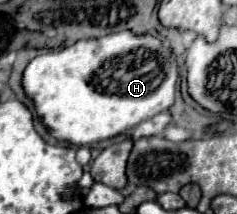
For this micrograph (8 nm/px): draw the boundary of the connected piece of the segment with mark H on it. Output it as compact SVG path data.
M123 31L101 39L81 39L69 47L37 55L25 67L21 85L25 95L33 101L35 113L49 135L61 143L81 147L99 143L103 139L113 139L133 125L167 111L175 101L177 77L179 73L177 65L171 61L171 51L163 47L157 37L139 37L131 31Z

